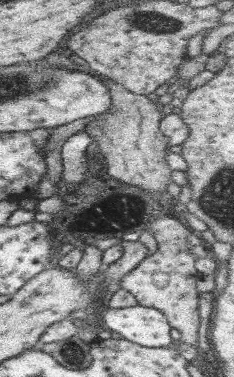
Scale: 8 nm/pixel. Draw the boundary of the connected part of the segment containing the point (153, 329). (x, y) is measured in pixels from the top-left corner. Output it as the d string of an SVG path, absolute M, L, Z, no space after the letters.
M129 306L127 308L108 308L103 314L103 329L121 335L122 339L147 348L169 346L169 323L165 315L156 308Z

